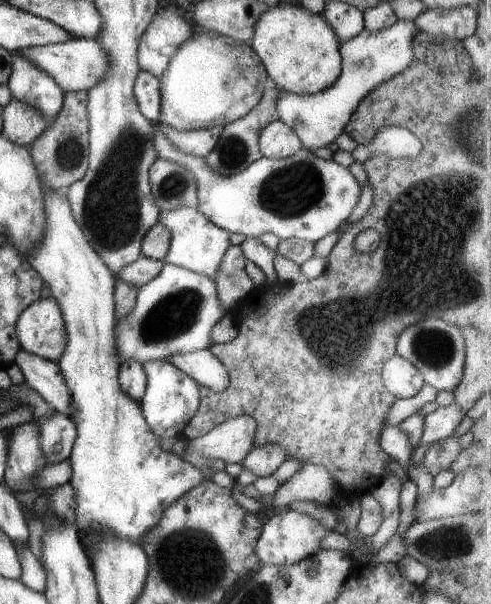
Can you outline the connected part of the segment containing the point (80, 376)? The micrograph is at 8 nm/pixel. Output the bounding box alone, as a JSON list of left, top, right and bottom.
[25,190,203,543]

